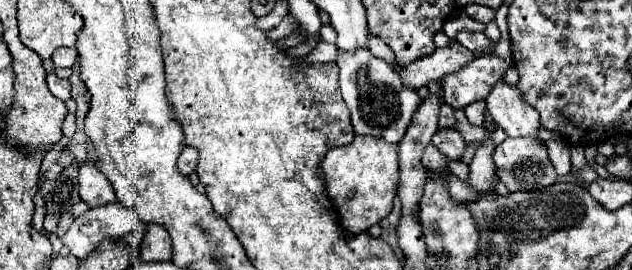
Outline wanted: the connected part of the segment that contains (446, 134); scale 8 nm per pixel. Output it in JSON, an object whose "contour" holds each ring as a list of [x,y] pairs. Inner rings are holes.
{"contour":[[[439,128],[433,136],[433,146],[437,146],[449,160],[459,160],[465,152],[465,140],[455,128]]]}

